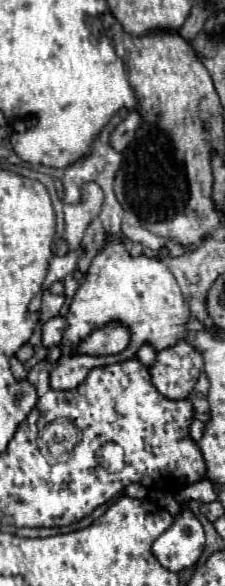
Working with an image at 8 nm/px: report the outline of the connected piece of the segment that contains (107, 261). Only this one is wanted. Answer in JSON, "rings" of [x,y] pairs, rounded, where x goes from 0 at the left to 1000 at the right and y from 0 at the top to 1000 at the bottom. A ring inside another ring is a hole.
{"rings":[[[533,410],[533,413],[480,413],[453,423],[453,430],[418,437],[400,461],[373,474],[373,485],[347,491],[347,498],[320,509],[293,546],[302,546],[302,563],[284,567],[284,577],[267,584],[276,608],[222,638],[231,666],[320,666],[382,648],[409,628],[578,614],[640,587],[676,587],[693,601],[773,590],[782,584],[827,577],[827,553],[844,546],[844,529],[836,522],[818,522],[796,488],[764,464],[738,457],[738,451],[658,437],[587,440],[551,420],[551,410]],[[498,546],[533,546],[587,563],[587,584],[551,601],[516,608],[320,604],[320,594],[347,584],[364,584],[409,563]]]}

